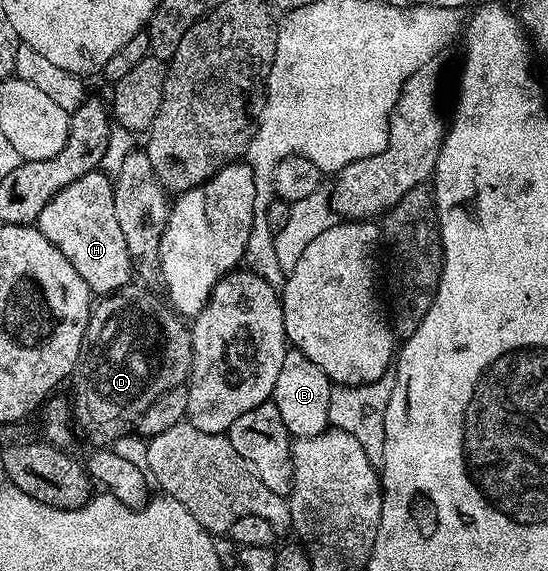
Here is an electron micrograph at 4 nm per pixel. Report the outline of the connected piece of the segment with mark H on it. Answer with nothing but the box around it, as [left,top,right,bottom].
[37,171,133,295]

